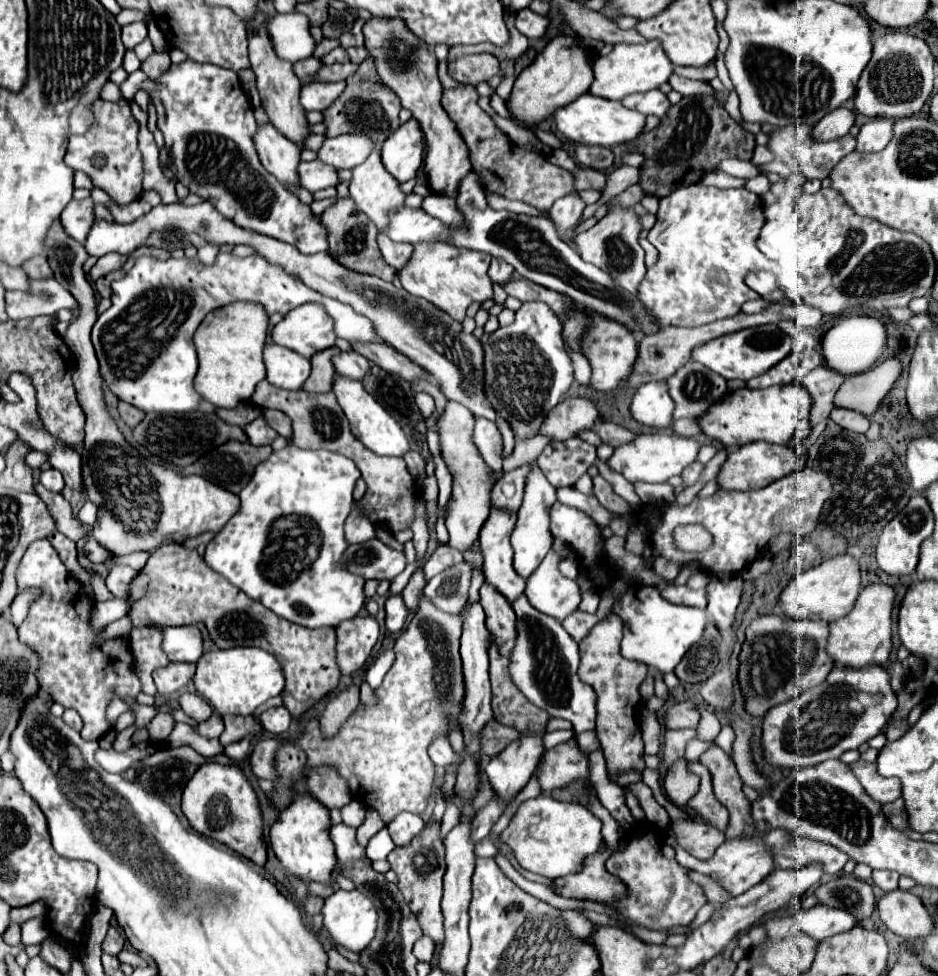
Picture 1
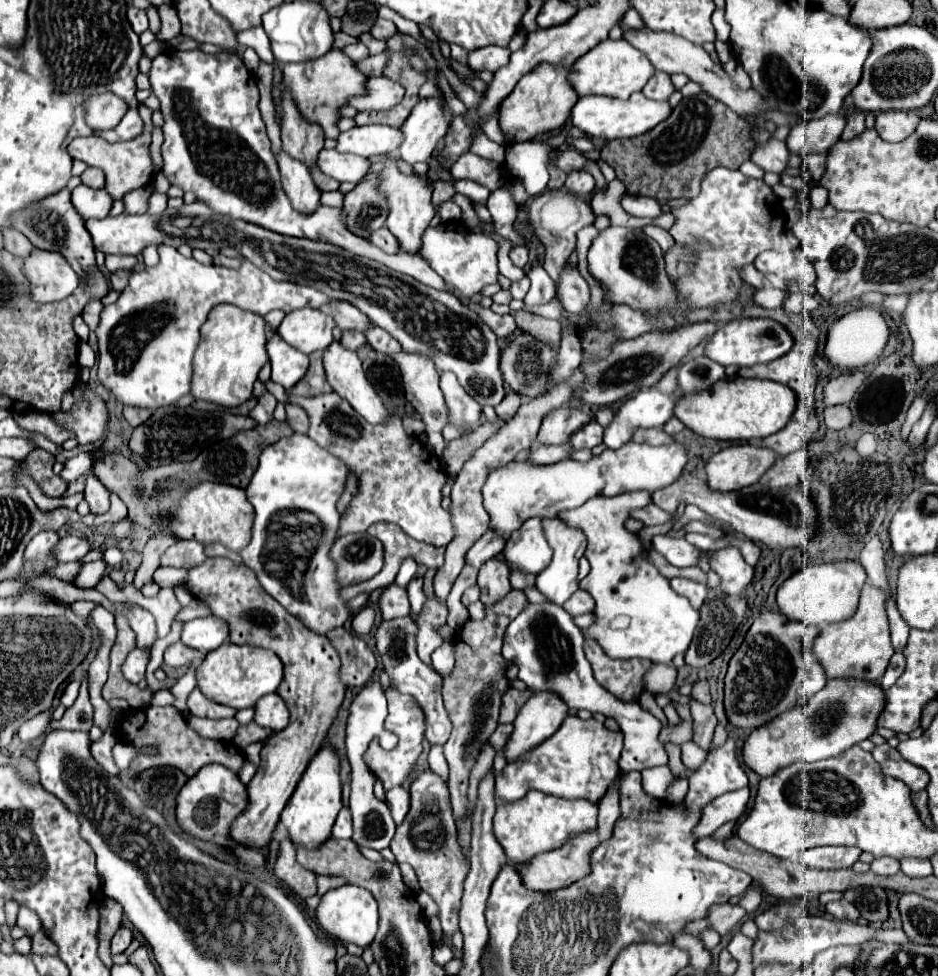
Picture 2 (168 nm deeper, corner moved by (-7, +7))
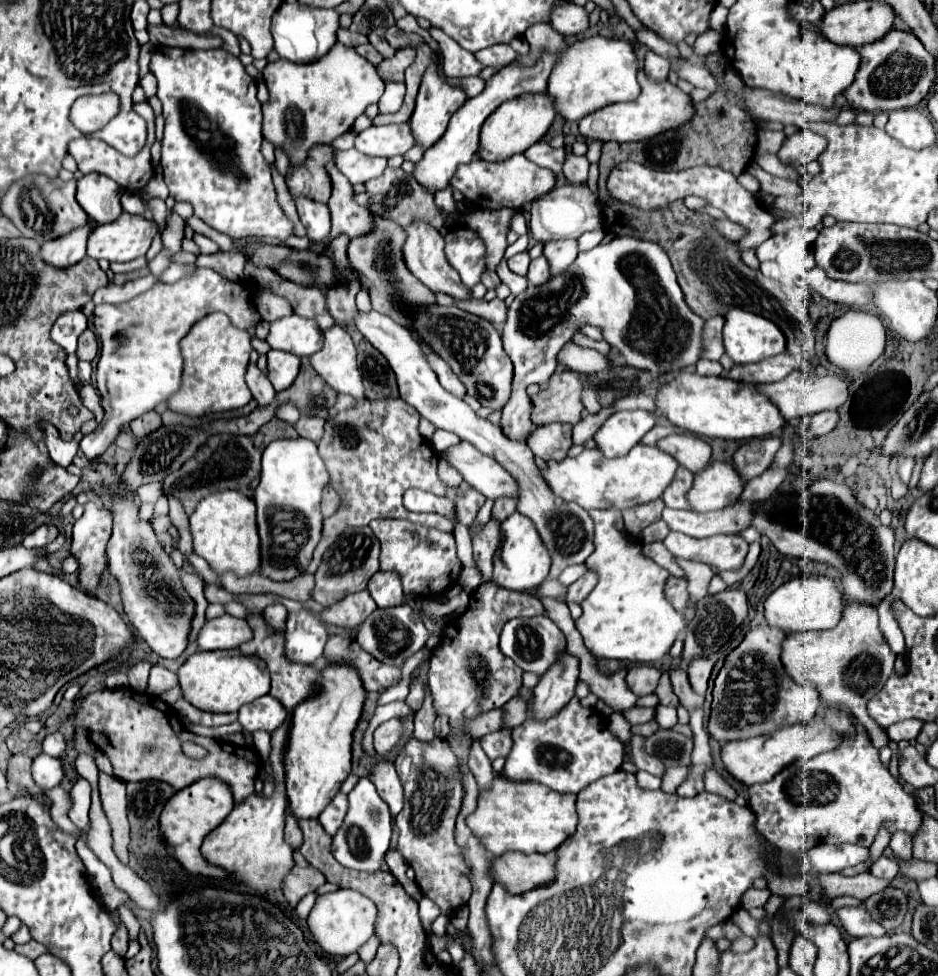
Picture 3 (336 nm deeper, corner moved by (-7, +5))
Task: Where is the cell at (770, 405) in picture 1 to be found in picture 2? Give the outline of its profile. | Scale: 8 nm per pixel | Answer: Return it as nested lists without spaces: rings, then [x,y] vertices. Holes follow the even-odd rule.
[[[736,375],[736,377],[726,377],[714,383],[714,387],[706,391],[698,391],[698,395],[680,395],[674,407],[674,415],[676,419],[682,419],[682,423],[686,423],[690,431],[702,437],[722,439],[722,441],[750,441],[750,439],[764,439],[780,431],[782,427],[786,427],[786,423],[794,417],[796,407],[798,407],[798,397],[788,385],[780,385],[774,381],[762,381],[762,379],[742,381],[742,377]]]

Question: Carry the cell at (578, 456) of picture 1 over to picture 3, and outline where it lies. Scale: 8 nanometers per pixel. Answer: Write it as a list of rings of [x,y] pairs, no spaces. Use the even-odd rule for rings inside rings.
[[[584,389],[584,407],[586,407],[586,411],[590,415],[596,415],[602,409],[600,403],[598,403],[598,395],[594,391],[590,391],[590,389]]]

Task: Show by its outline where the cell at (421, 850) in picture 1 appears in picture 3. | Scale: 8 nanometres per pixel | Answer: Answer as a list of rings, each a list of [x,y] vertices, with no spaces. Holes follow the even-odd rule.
[[[410,739],[410,743],[398,751],[396,757],[396,771],[400,775],[404,787],[404,809],[396,817],[398,835],[398,851],[402,853],[404,861],[414,869],[416,883],[424,897],[434,901],[444,915],[452,915],[458,907],[462,907],[470,899],[470,881],[466,863],[462,861],[460,849],[454,843],[454,821],[458,817],[462,805],[462,783],[458,781],[458,765],[454,765],[454,753],[446,745],[446,739],[436,739],[434,743],[422,743],[418,739]]]

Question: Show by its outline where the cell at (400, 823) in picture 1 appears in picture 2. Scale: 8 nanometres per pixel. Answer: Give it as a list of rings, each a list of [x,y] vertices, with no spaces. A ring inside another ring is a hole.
[[[394,787],[390,791],[386,791],[386,805],[392,813],[392,819],[396,823],[402,823],[402,819],[406,817],[408,809],[410,809],[410,795],[408,795],[408,789],[402,789],[402,787]]]

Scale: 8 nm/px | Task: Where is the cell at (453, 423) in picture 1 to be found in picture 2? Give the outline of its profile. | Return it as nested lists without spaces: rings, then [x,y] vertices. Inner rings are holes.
[[[442,373],[440,389],[446,397],[446,405],[448,405],[448,411],[450,411],[452,425],[478,423],[482,407],[460,387],[454,373]]]

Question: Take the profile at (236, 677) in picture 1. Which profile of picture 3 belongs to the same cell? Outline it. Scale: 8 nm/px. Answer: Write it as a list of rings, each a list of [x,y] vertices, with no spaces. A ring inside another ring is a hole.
[[[238,649],[224,651],[198,651],[178,669],[178,679],[184,697],[202,711],[232,713],[242,705],[262,697],[270,691],[270,673],[262,661],[244,655]]]

